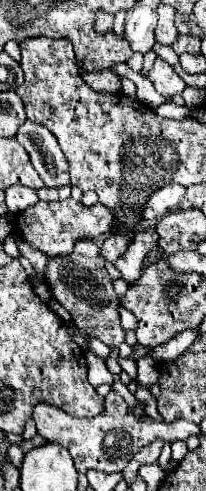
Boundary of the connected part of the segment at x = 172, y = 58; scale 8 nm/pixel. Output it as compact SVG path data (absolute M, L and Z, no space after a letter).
M156 44L154 46L154 52L160 56L160 58L164 58L168 64L172 64L172 66L176 66L180 60L178 60L178 54L172 50L172 48L166 48L166 46L160 46L160 44Z

